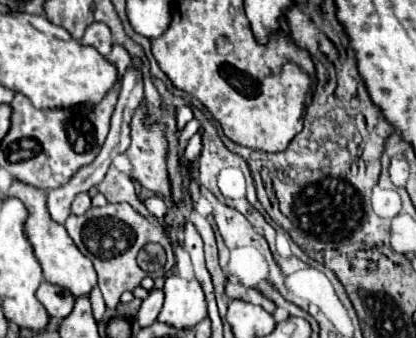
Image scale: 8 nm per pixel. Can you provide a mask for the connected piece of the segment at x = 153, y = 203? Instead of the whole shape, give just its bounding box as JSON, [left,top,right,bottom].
[143,196,167,218]

